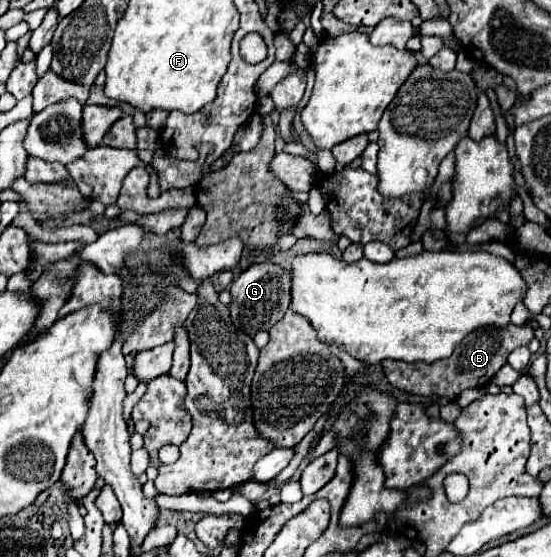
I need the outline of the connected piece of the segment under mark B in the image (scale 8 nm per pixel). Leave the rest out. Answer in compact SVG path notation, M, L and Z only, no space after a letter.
M510 324L506 330L488 326L488 328L476 330L470 336L466 336L450 358L438 360L432 364L426 364L426 362L410 364L410 362L402 362L402 360L384 360L382 364L384 364L388 382L400 390L420 394L420 396L440 394L450 400L456 400L456 396L466 388L486 386L492 380L492 376L506 364L508 354L512 350L516 350L518 346L528 346L528 342L532 338L534 338L534 328L530 324L520 324L520 326Z

